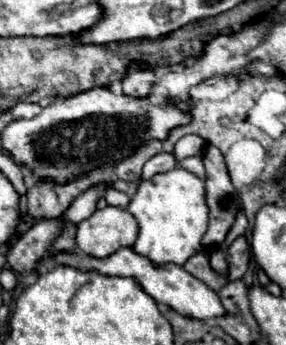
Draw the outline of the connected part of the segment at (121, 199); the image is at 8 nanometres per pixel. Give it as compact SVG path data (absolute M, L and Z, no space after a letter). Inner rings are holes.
M108 187L108 189L106 189L106 195L104 195L104 199L108 201L108 205L120 207L120 209L126 209L126 207L128 207L128 201L130 201L130 197L128 197L126 193L120 193L120 191L116 191L114 187Z

